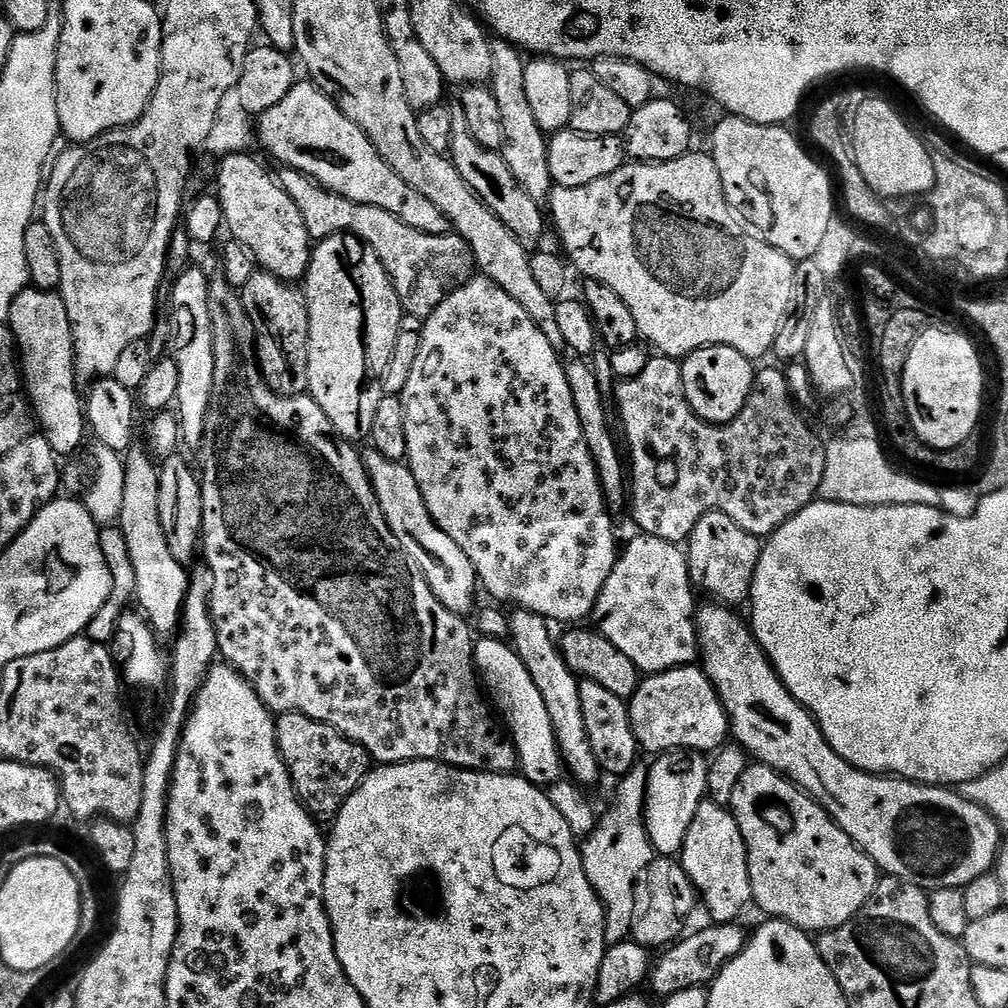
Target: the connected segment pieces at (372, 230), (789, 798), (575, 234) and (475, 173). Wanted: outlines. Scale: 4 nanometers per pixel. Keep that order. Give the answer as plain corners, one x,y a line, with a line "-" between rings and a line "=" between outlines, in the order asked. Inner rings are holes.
281,167
279,171
278,179
282,190
286,190
294,206
298,206
302,213
302,222
306,222
306,230
313,242
347,234
356,236
363,244
367,244
374,250
374,254
378,254
386,274
392,279
401,309
407,315
415,316
421,322
427,320
430,314
434,314
434,310
438,310
438,306
442,306
449,292
461,288
477,275
474,254
460,236
435,236
422,230
414,230
406,226
406,222
394,218
394,214
378,210
378,206
350,202
350,198
328,192
308,176
295,172
293,168
=
749,763
746,774
742,774
734,790
730,811
748,847
752,899
755,907
765,912
765,917
785,920
809,934
829,932
853,920
874,894
878,883
875,862
854,843
846,830
838,827
817,800
807,792
801,792
788,777
775,772
770,766
=
689,150
684,156
665,164
628,162
614,174
610,174
606,178
598,178
598,182
590,182
586,186
553,187
550,197
550,205
552,204
552,212
550,208
551,227
552,224
556,227
556,232
560,235
561,242
564,243
565,250
563,249
563,251
566,253
571,267
575,271
577,268
588,280
598,282
602,286
610,286
610,290
614,290
614,294
618,294
618,298
622,298
622,302
626,302
626,306
630,306
630,314
634,314
634,322
638,322
640,340
653,349
656,347
655,351
659,355
683,358
692,352
697,352
700,348
709,348
710,346
730,346
749,358
769,355
772,352
772,343
778,338
778,330
788,313
788,307
792,304
797,265
789,256
774,250
745,227
724,197
722,178
718,174
718,166
714,166
711,155
704,153
703,156
702,153
696,151
=
453,107
451,114
450,159
453,166
458,170
458,174
462,174
462,178
466,178
466,186
470,186
470,190
474,190
478,198
482,198
482,202
490,211
502,218
506,230
510,230
510,234
514,234
514,238
518,238
518,242
522,242
525,248
535,249
535,244
544,236
544,224
546,228
546,212
545,209
544,212
540,209
543,208
541,201
530,198
530,194
526,194
526,190
518,186
518,178
510,174
510,166
506,166
500,152
490,152
478,146
478,142
470,134
470,126
466,126
463,108

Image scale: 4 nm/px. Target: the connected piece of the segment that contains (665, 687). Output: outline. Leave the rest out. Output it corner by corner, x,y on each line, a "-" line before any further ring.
700,666
671,668
669,672
645,675
627,706
630,726
645,753
691,750
712,754
725,747
730,736
728,715
724,713
716,688

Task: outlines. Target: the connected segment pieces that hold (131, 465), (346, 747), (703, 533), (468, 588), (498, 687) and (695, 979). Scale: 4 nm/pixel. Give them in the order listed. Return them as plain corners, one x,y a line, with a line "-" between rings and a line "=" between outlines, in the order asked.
133,447
127,453
124,462
126,490
122,490
122,514
118,526
126,538
126,546
130,550
130,562
134,562
135,603
138,608
140,604
139,611
151,624
157,637
165,638
164,636
168,635
171,637
180,627
190,572
185,565
178,562
178,558
174,558
174,554
170,554
170,545
166,542
166,530
162,530
162,518
158,514
160,468
155,464
157,461
143,447
141,448
=
281,712
276,716
276,745
280,757
286,762
286,770
292,779
297,798
313,820
321,826
330,826
336,821
346,798
350,798
350,794
358,790
358,786
368,777
374,764
372,757
361,744
347,740
341,732
334,730
334,726
326,726
314,718
306,718
306,714
297,712
=
721,512
706,514
696,523
686,541
688,569
693,585
715,603
725,606
737,606
743,600
745,603
752,595
761,547
761,537
742,530
734,518
726,518
726,514
=
371,450
363,453
364,469
372,480
372,488
376,491
378,506
382,506
382,514
394,534
398,538
400,548
412,561
417,572
423,576
430,586
434,598
446,606
456,616
467,617
468,611
476,604
478,581
474,566
470,566
470,558
462,554
462,546
450,538
430,518
430,510
426,510
426,498
422,498
422,490
418,490
418,482
414,482
414,474
407,463
382,458
382,454
=
477,639
474,644
474,655
479,679
512,745
516,747
519,775
529,780
531,784
549,786
548,784
554,783
559,778
560,772
562,776
562,761
558,742
554,738
554,726
550,726
546,702
542,702
542,694
538,691
538,686
534,686
530,670
522,666
522,658
518,658
511,643
502,640
=
709,923
709,928
700,928
697,932
689,931
683,938
676,940
671,946
665,947
658,959
653,963
650,973
650,985
660,998
678,994
682,990
690,990
697,986
711,985
716,975
728,965
744,948
746,932
739,923

